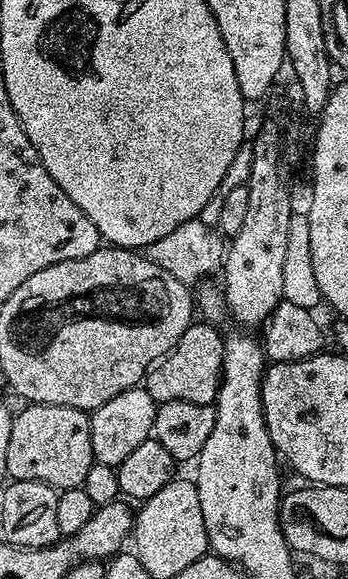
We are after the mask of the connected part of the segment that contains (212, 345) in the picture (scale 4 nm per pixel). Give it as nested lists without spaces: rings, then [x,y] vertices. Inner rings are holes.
[[[192,323],[180,335],[176,347],[166,354],[144,378],[144,388],[155,403],[183,401],[214,405],[218,400],[218,387],[222,384],[222,364],[226,354],[226,341],[210,323]]]

